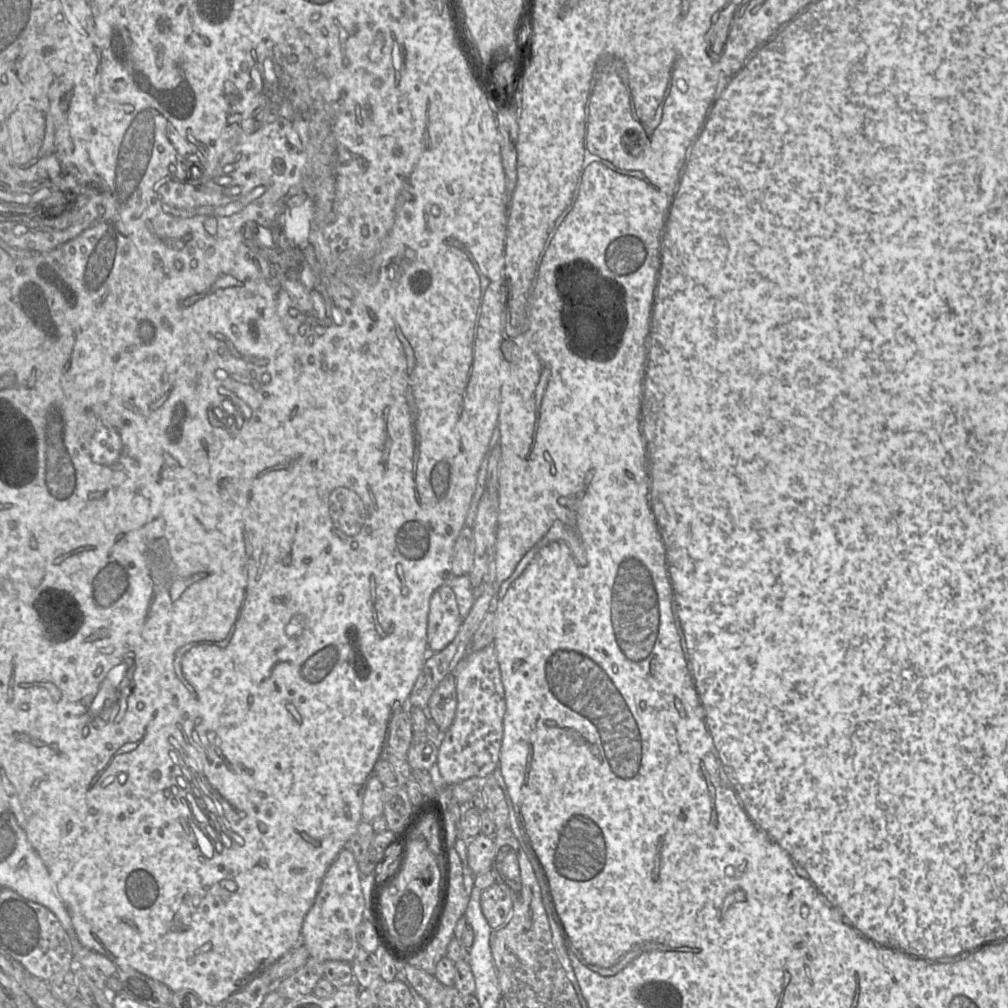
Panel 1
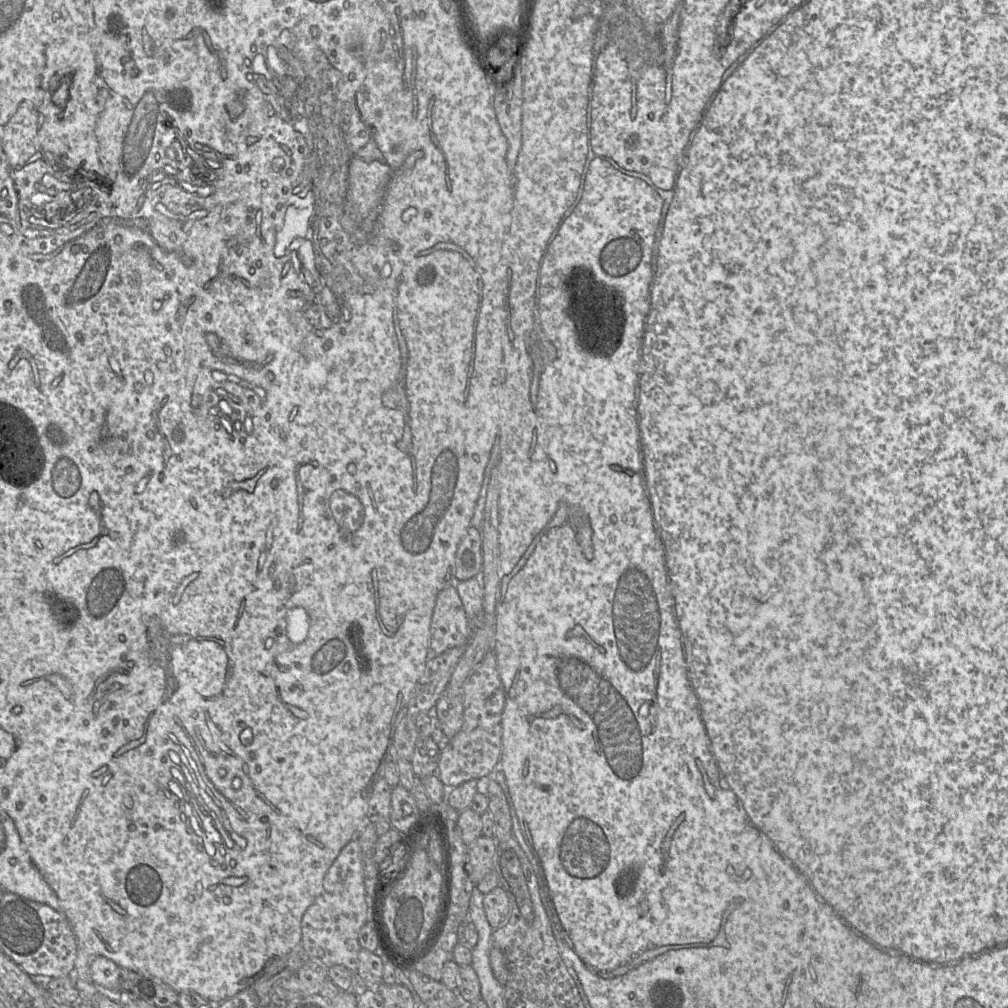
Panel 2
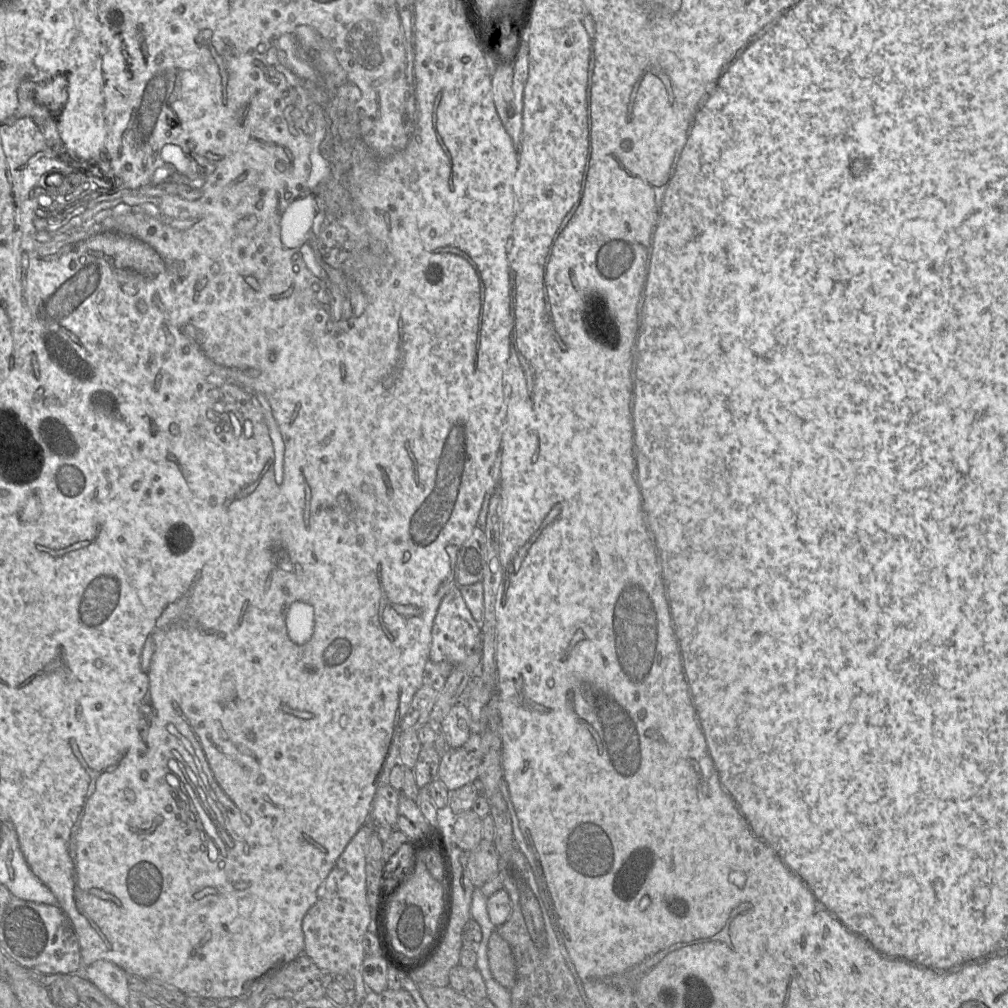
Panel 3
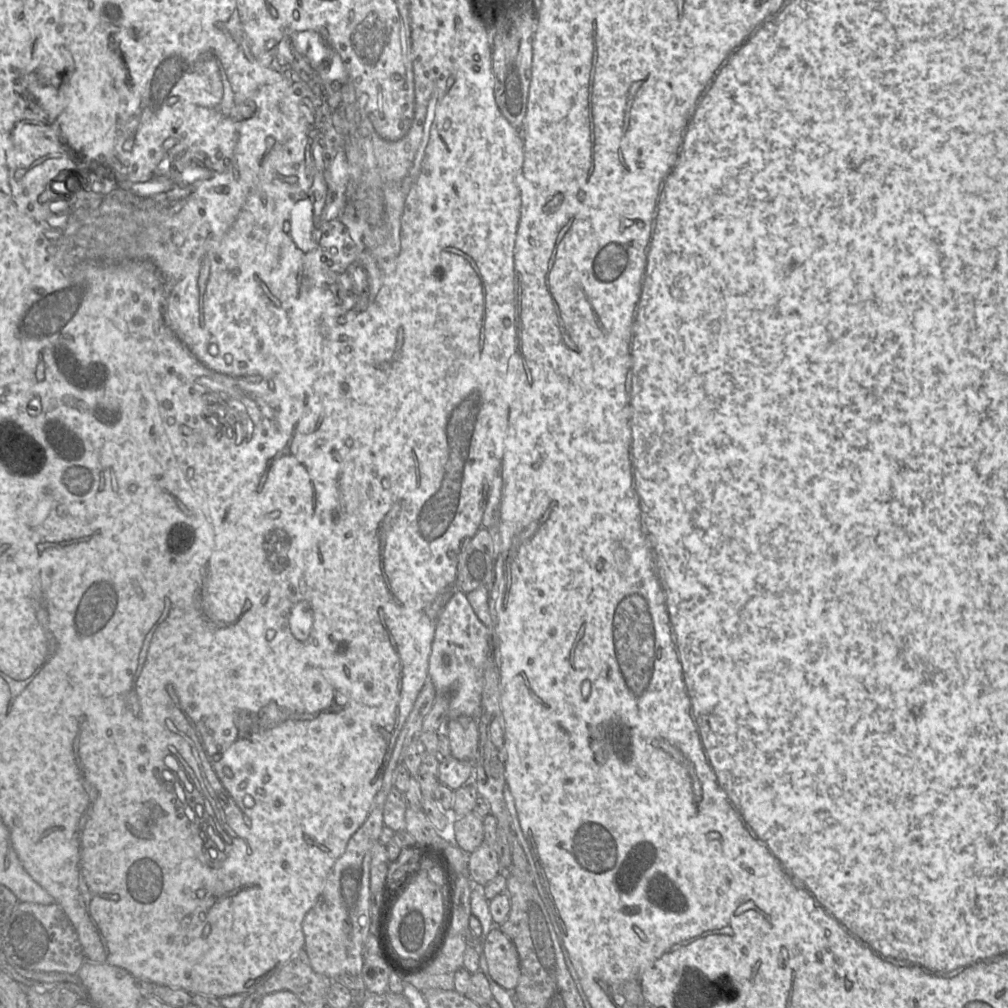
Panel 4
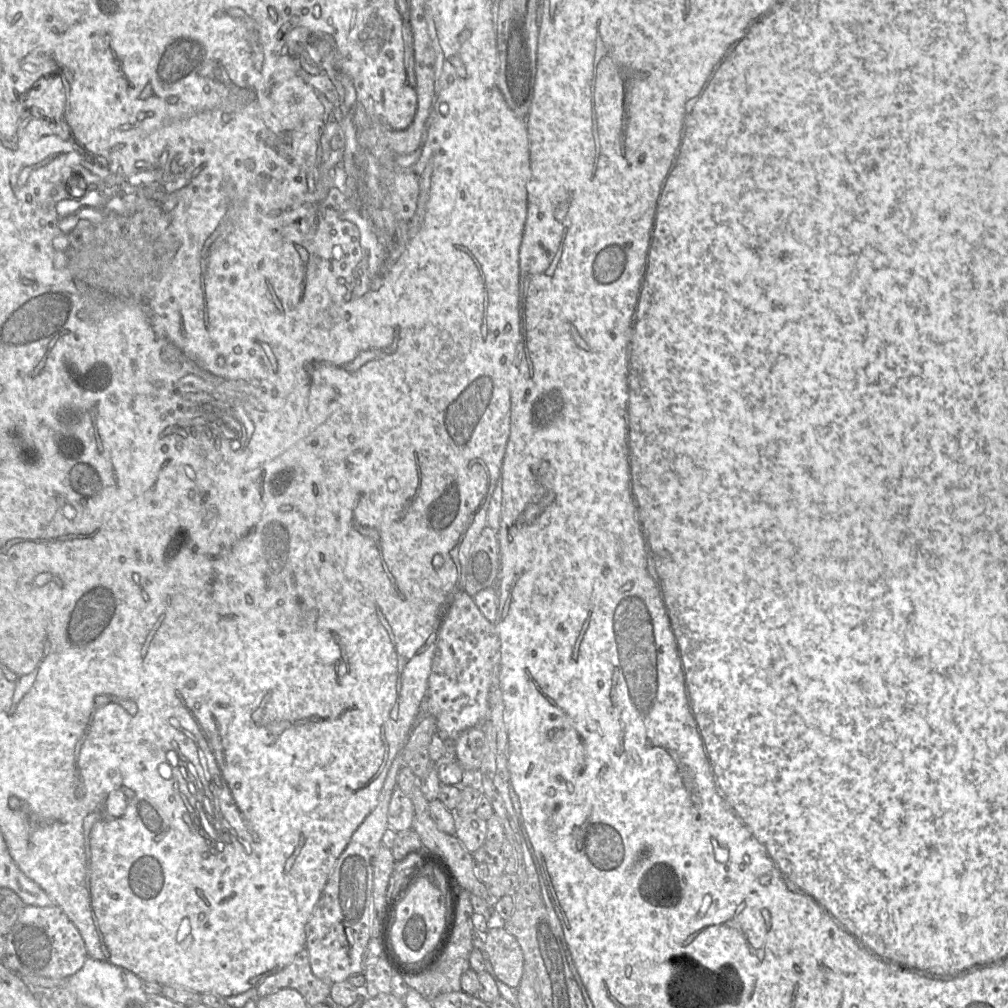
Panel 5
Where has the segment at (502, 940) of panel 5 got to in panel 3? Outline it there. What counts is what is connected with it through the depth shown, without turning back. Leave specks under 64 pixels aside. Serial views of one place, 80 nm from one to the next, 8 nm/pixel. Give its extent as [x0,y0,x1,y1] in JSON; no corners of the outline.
[487,930,516,989]

